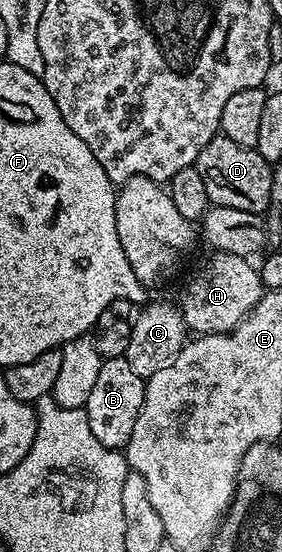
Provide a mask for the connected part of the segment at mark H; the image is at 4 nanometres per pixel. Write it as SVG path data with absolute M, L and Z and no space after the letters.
M218 252L212 256L186 283L179 300L185 328L193 335L229 333L253 310L255 303L259 303L263 292L258 266L250 258Z

